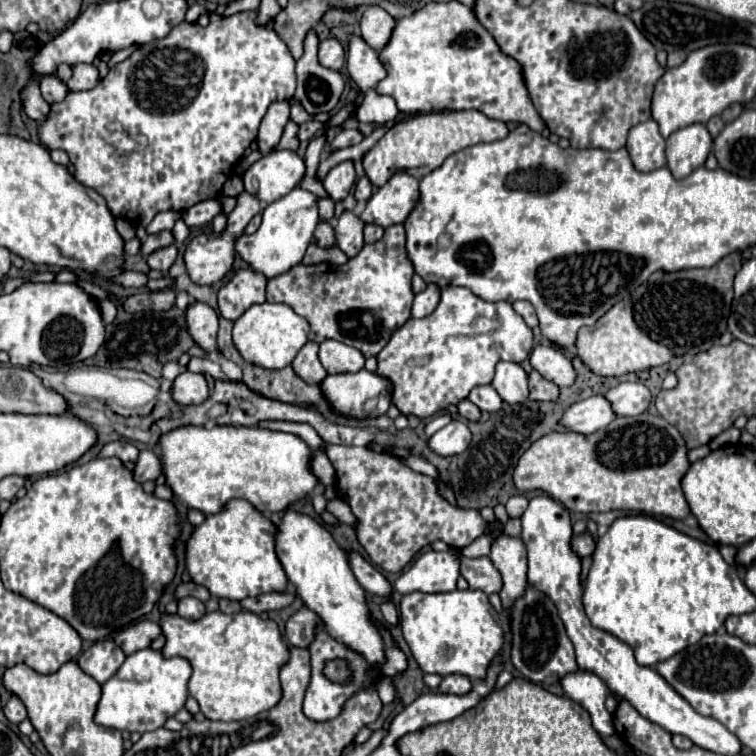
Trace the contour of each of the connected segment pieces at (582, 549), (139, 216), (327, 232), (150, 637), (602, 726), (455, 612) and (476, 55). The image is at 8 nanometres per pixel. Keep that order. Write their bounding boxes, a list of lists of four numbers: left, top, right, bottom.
[[571,531,595,557],[39,11,295,227],[315,221,335,249],[115,621,161,655],[561,669,615,737],[399,589,505,681],[375,1,545,131]]

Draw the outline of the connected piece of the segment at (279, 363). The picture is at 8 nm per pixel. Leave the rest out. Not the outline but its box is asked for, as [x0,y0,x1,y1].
[233,303,309,369]

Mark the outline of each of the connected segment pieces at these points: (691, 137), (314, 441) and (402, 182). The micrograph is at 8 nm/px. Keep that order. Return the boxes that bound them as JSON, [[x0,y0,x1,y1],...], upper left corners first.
[[667,123,711,179],[259,421,487,573],[361,171,419,227]]

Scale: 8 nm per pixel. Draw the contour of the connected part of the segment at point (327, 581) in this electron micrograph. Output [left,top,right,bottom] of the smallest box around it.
[277,511,385,667]

